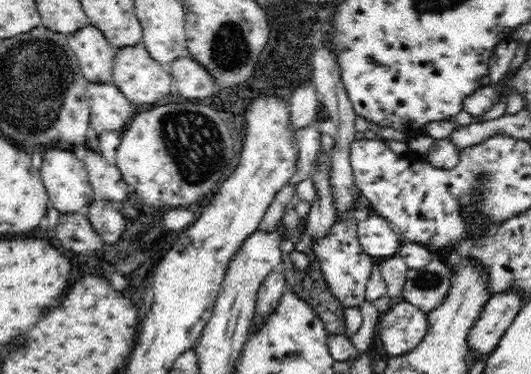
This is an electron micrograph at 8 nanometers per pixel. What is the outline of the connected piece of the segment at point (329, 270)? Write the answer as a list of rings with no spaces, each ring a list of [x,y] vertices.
[[[355,183],[352,186],[355,204],[351,206],[349,216],[337,216],[328,231],[321,238],[313,238],[312,251],[316,263],[320,266],[324,282],[334,299],[344,308],[360,307],[365,302],[365,287],[373,272],[373,257],[363,252],[357,238],[357,226],[363,219],[373,214],[372,206]]]

